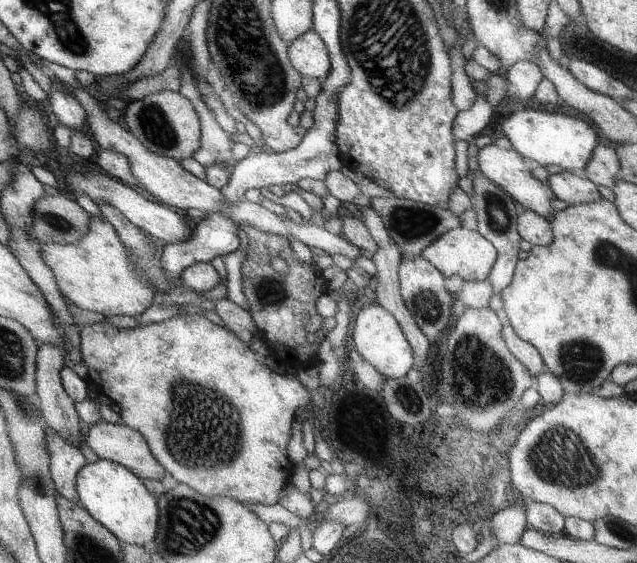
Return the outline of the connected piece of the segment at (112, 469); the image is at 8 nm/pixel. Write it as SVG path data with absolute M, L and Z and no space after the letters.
M93 457L78 478L81 502L121 542L150 547L158 534L160 511L158 499L150 494L147 482L125 466Z

